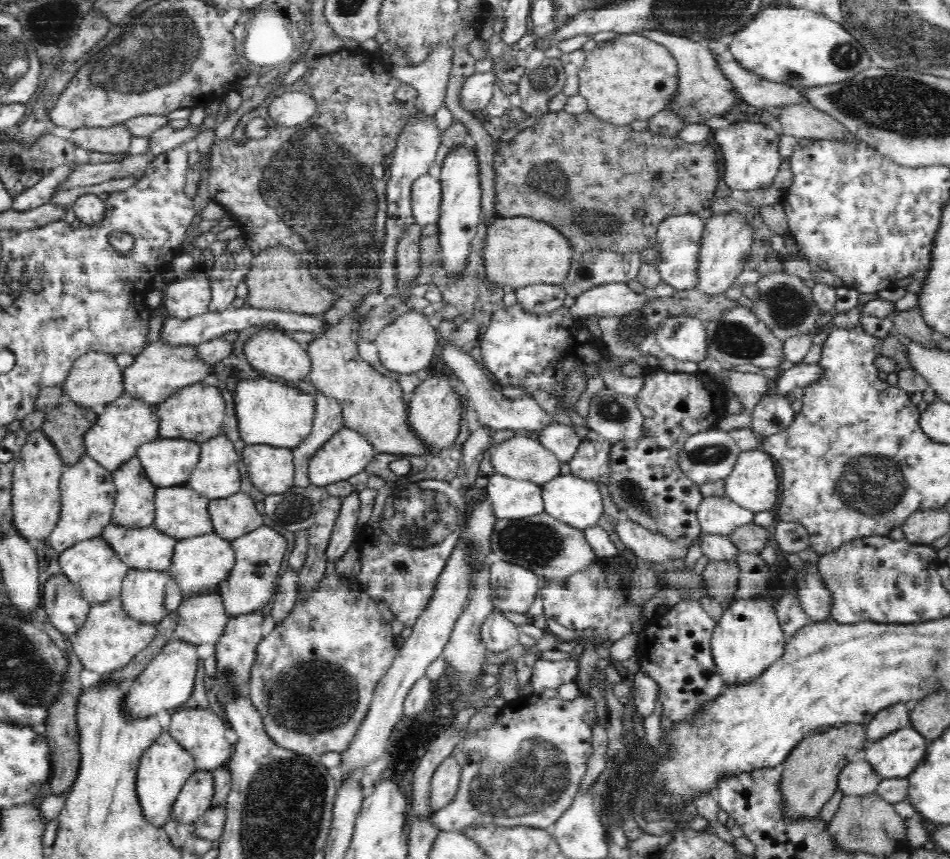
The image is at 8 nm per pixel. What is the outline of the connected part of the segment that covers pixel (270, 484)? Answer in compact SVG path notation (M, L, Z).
M248 443L243 447L242 460L254 487L266 495L295 486L293 449Z

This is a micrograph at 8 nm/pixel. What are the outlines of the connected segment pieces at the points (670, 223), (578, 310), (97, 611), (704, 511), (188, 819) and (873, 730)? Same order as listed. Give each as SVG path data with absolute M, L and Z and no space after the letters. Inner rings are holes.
M696 213L669 217L659 225L654 249L658 252L657 268L662 282L683 291L699 285L701 282L699 278L701 241L706 225L706 220L698 218Z
M614 282L606 285L594 286L593 289L582 293L580 297L575 297L575 303L570 307L570 312L579 317L588 318L590 315L596 315L602 318L608 316L619 316L632 312L640 308L646 301L651 301L652 298L646 297L645 293L638 294L634 292L626 283Z
M119 597L106 602L93 603L87 614L85 624L74 633L73 653L81 659L86 670L101 676L126 666L142 649L148 648L158 636L158 623L141 622L126 614Z
M726 496L703 497L697 508L697 519L700 523L700 536L729 534L737 526L752 523L755 512L740 506Z
M194 771L182 786L173 804L171 817L181 825L192 827L209 810L214 793L214 777L211 771Z
M896 704L886 710L880 710L874 719L868 722L866 733L868 743L874 743L893 731L910 726L910 712L908 704Z

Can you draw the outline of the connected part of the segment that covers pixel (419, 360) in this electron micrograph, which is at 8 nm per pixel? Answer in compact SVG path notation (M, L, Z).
M412 310L399 315L391 324L386 325L374 344L379 351L377 366L387 373L412 374L418 370L429 369L434 350L438 345L439 334L434 326L431 326L421 311Z

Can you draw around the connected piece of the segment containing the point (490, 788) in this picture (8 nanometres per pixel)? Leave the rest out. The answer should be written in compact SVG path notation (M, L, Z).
M529 695L529 696L517 696L512 701L507 701L506 705L500 709L500 716L498 720L494 722L492 728L484 730L484 732L478 732L470 738L464 738L459 742L459 745L454 748L452 756L458 761L461 766L461 777L458 785L458 790L452 799L450 804L440 808L433 813L433 824L438 826L438 831L458 831L464 832L468 827L482 827L487 825L496 825L500 827L512 827L512 826L528 826L545 829L549 825L554 825L565 813L567 808L572 804L574 797L577 796L581 787L582 777L585 775L587 769L588 760L590 756L594 754L593 750L593 730L584 723L582 720L583 715L587 712L594 711L596 702L606 702L611 704L612 702L621 701L620 697L608 697L608 696L594 696L594 697L576 697L576 699L564 700L564 698L558 696L554 698L547 698L542 695Z

